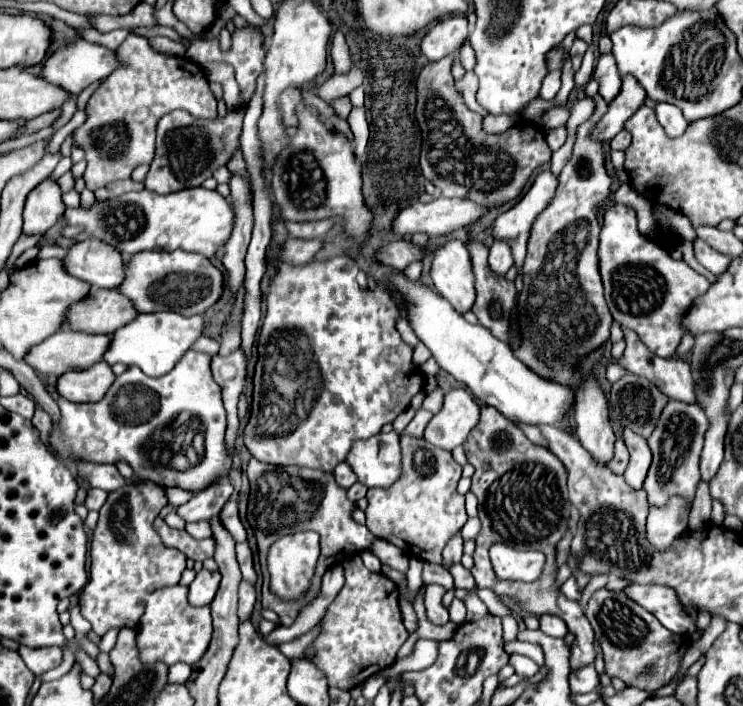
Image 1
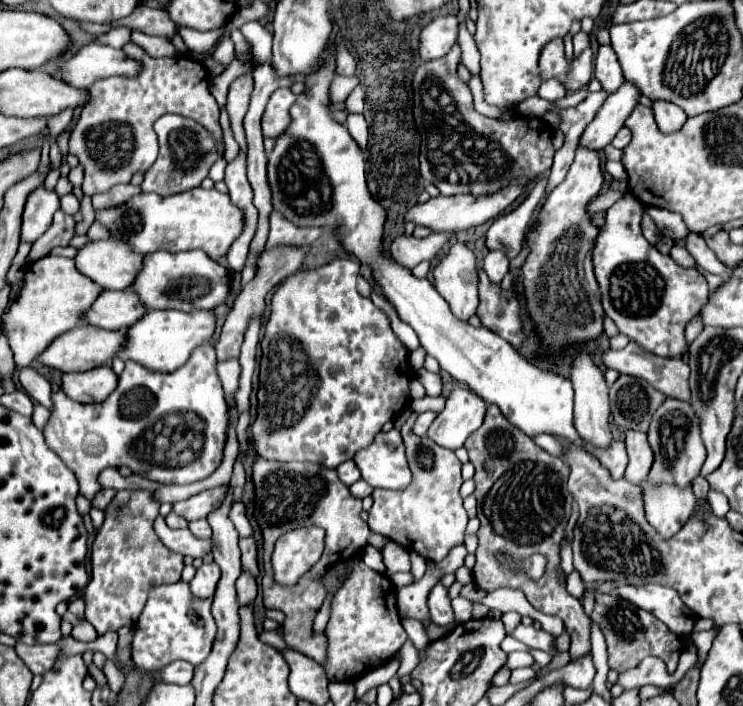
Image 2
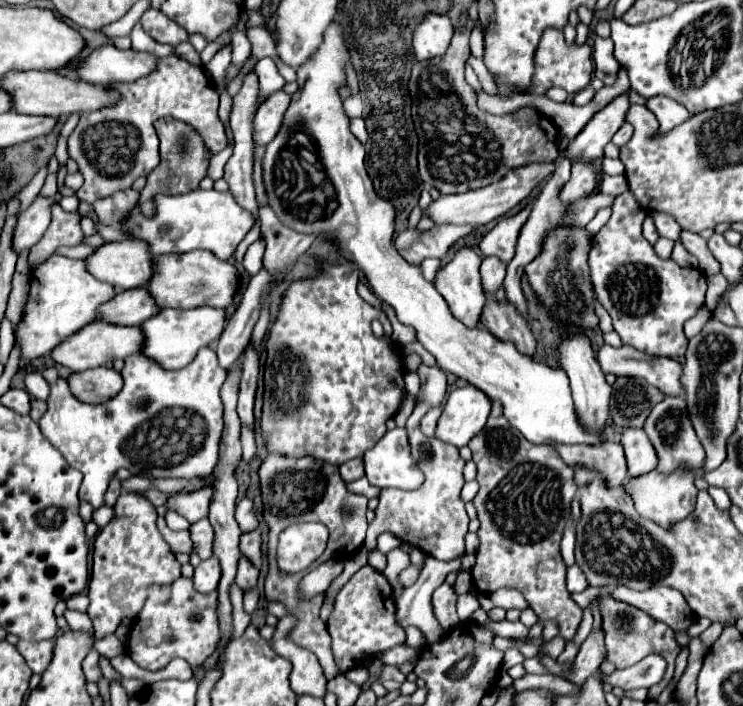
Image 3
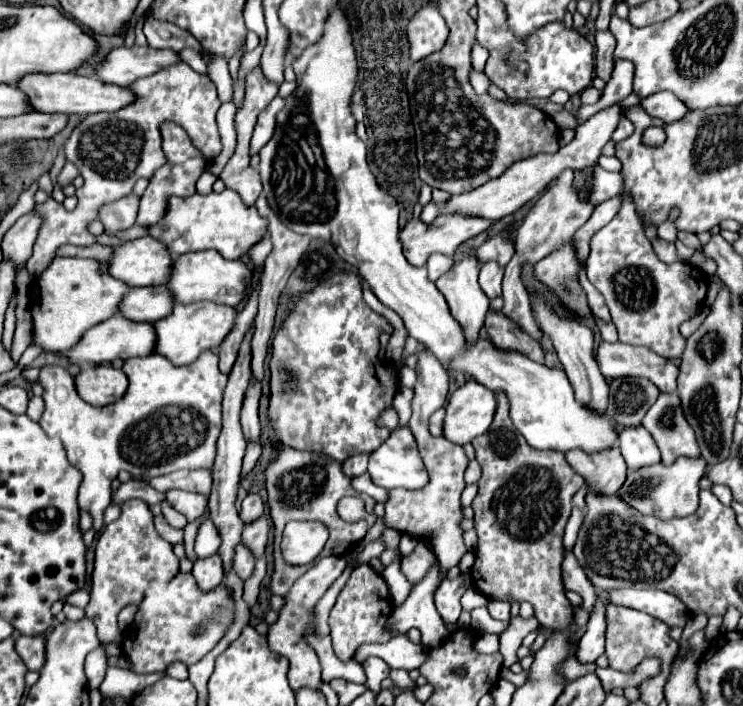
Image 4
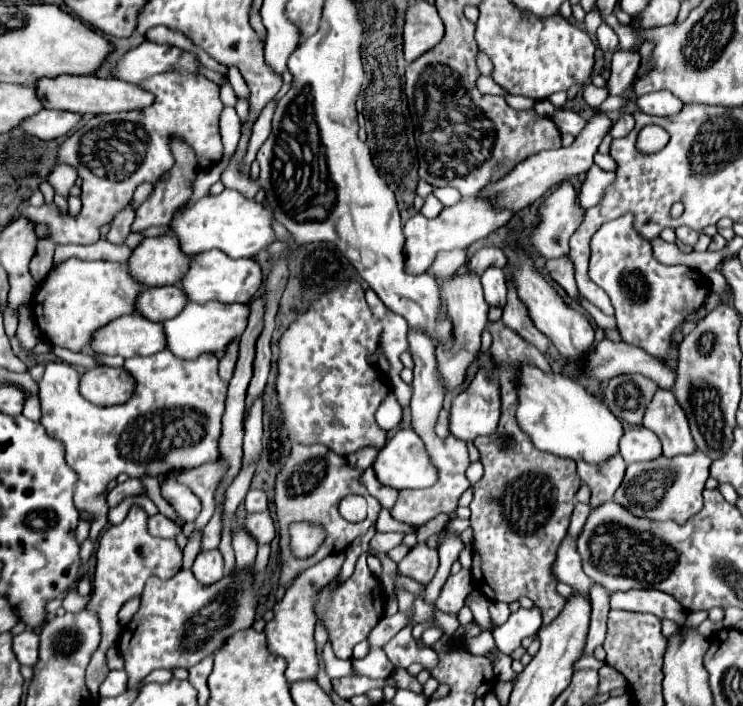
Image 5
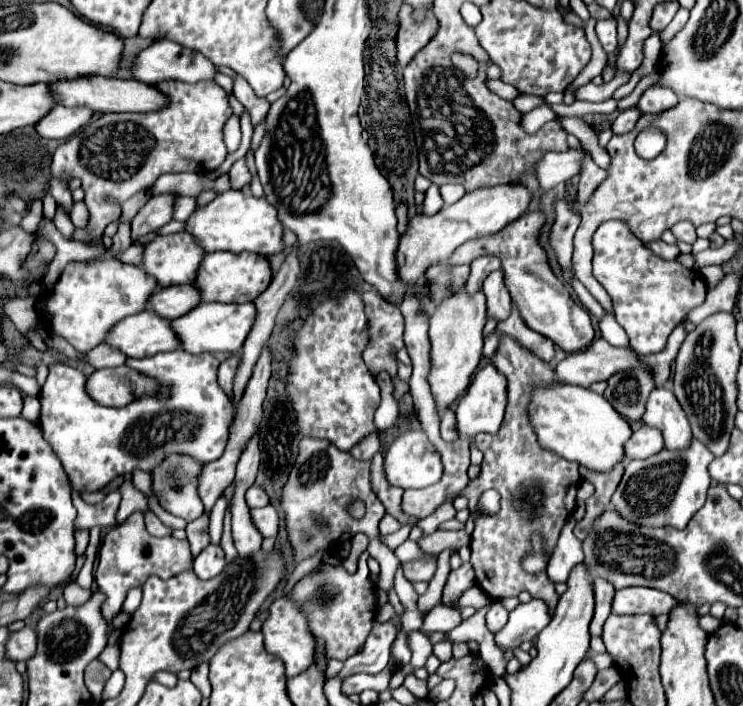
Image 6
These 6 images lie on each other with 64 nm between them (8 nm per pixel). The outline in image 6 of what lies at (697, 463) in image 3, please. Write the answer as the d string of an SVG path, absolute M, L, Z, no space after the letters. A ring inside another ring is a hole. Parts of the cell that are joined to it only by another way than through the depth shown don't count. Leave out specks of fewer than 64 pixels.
M656 388L650 394L642 420L646 426L662 432L664 448L668 450L684 450L692 442L688 418L668 388Z

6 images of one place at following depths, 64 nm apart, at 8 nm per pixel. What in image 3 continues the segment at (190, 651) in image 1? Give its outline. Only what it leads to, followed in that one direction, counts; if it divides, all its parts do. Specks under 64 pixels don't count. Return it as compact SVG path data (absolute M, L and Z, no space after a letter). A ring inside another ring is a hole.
M180 576L172 584L154 584L148 590L148 600L130 626L126 652L140 668L146 670L160 670L174 658L182 658L192 668L198 668L214 652L218 638L216 592L200 594L194 590L190 578Z

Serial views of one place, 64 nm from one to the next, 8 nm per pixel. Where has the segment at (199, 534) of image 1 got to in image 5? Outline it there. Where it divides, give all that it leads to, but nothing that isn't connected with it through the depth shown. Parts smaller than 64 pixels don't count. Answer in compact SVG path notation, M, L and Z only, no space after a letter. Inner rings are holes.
M216 510L212 520L202 528L202 544L200 550L208 552L208 550L216 550L222 538L222 520L220 520L220 512Z

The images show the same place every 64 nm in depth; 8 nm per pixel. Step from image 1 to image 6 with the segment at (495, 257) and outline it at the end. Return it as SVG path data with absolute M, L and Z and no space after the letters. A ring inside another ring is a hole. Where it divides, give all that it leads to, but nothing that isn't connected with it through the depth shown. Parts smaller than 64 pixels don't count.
M492 272L484 280L484 294L486 294L486 306L488 306L488 316L494 316L496 320L504 320L510 314L512 298L510 292L504 284L502 272Z

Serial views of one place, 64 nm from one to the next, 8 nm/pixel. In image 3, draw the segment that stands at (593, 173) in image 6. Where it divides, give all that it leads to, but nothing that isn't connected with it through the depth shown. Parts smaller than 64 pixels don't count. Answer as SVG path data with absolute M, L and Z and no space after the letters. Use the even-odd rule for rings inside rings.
M604 174L600 180L600 190L612 196L620 196L620 192L628 190L628 182L624 176L608 176Z

